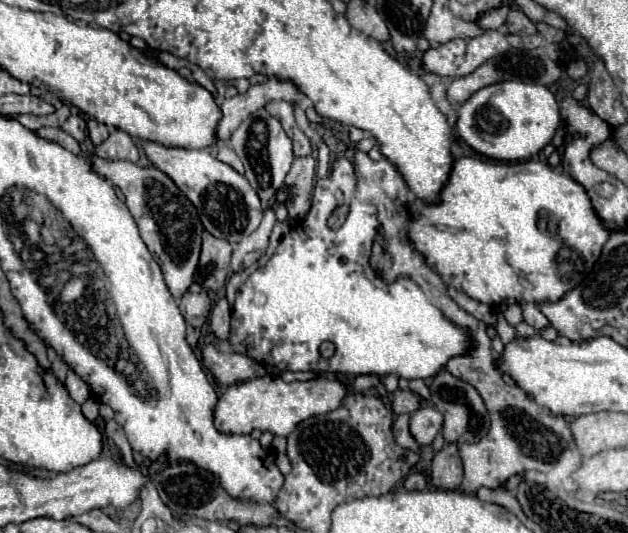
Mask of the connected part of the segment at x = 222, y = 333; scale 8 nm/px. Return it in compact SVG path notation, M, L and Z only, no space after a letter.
M220 300L210 314L210 328L212 332L220 338L220 340L228 340L230 336L230 304L224 300Z

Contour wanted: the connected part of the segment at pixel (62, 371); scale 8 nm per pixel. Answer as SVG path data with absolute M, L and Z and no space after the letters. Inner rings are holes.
M50 346L48 348L48 358L50 358L50 362L52 362L52 372L58 376L58 380L62 380L64 382L64 378L66 378L66 372L68 372L68 366L66 366L66 362L56 354L56 350Z

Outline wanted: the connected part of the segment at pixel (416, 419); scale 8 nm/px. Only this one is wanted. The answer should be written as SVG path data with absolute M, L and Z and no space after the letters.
M424 406L410 416L410 432L420 446L426 446L442 430L442 422L444 418L434 406Z

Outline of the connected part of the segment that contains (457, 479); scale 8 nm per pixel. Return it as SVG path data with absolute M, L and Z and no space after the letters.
M446 444L432 460L430 482L442 490L456 490L462 482L464 470L456 444Z

